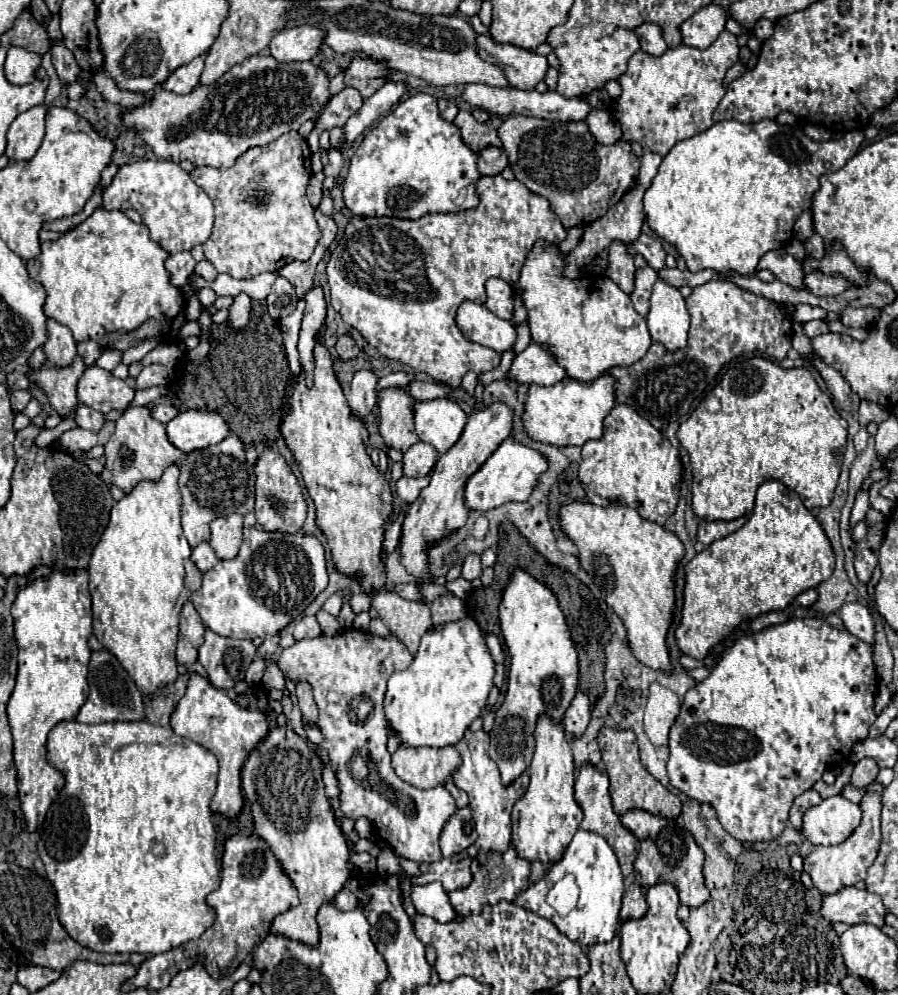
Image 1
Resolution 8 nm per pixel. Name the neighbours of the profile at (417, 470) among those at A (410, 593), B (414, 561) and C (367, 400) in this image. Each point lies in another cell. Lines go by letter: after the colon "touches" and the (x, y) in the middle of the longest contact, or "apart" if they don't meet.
A: apart
B: touches (435, 463)
C: apart

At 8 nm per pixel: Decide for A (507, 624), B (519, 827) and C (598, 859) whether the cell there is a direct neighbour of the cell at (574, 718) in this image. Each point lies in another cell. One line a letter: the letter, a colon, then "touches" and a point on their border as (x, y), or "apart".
A: touches (568, 704)
B: touches (564, 729)
C: apart

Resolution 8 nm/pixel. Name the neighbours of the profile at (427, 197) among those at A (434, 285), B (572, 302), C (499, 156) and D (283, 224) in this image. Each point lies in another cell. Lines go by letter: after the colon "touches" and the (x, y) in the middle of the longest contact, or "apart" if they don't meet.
A: touches (429, 213)
B: apart
C: touches (477, 164)
D: apart

